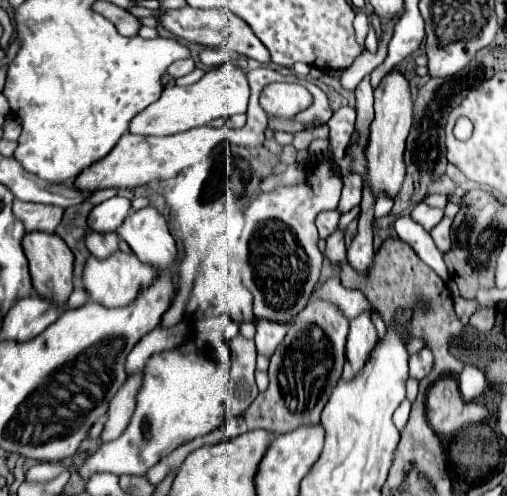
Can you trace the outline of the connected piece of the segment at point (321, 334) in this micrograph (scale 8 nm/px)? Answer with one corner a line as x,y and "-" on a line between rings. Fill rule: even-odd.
311,301
295,317
289,333
271,355
267,391
259,393
245,413
229,417
227,423
231,427
231,437
253,429
267,429
281,435
299,425
319,423
319,415
343,371
347,329
349,319
333,303

